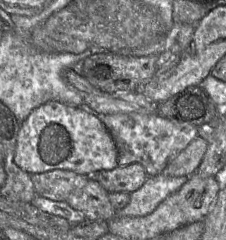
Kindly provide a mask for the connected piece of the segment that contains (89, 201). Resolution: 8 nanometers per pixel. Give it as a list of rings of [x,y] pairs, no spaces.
[[[93,178],[73,190],[65,201],[73,209],[81,211],[87,221],[109,221],[115,216],[109,192]]]

